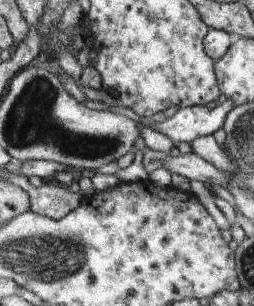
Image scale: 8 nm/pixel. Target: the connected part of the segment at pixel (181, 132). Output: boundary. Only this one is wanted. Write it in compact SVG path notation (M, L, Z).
M226 98L216 108L206 106L180 107L164 122L150 124L154 131L164 134L172 142L190 142L212 135L223 127L226 114L234 107L234 100Z

